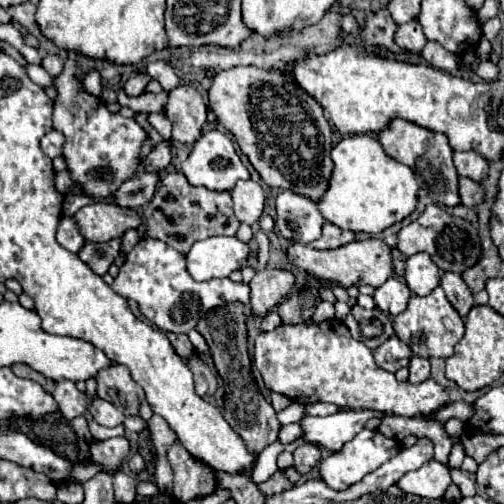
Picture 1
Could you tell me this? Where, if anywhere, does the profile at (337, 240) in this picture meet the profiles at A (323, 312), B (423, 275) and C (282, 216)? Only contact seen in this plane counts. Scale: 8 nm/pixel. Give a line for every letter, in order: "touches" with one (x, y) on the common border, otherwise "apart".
A: apart
B: apart
C: touches (320, 234)

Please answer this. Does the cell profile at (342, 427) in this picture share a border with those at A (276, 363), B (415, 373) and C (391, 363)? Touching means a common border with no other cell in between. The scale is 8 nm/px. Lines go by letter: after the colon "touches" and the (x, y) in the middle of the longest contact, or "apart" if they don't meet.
A: touches (365, 408)
B: apart
C: apart

